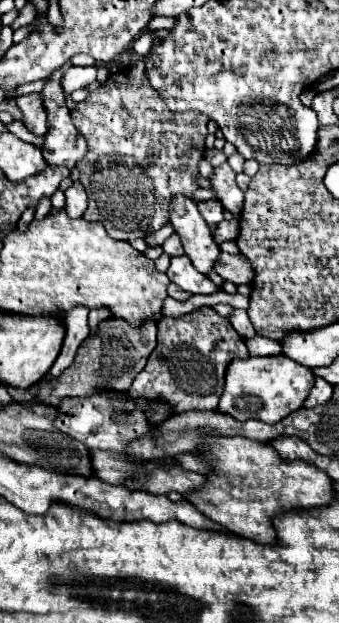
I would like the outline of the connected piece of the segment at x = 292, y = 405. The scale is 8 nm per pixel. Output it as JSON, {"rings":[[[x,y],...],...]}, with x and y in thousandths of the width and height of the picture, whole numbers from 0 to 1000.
{"rings":[[[785,571],[785,575],[690,575],[667,591],[667,616],[649,636],[643,658],[678,665],[684,671],[726,674],[773,674],[785,681],[808,681],[832,674],[844,665],[891,655],[903,632],[926,616],[926,600],[914,591],[850,578],[844,571]]]}

